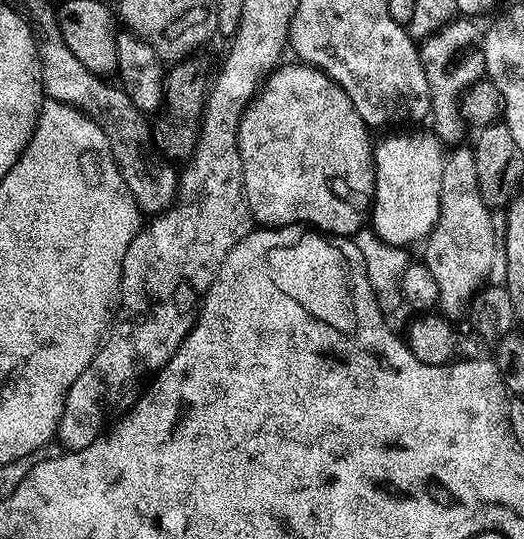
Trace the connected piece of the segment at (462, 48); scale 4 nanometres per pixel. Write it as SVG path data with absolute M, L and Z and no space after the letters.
M455 17L420 43L420 54L424 73L428 77L431 100L431 128L439 142L448 147L457 146L465 140L463 137L466 122L462 116L461 98L466 89L486 74L486 58L482 52L484 31L474 23L477 22L470 17Z

